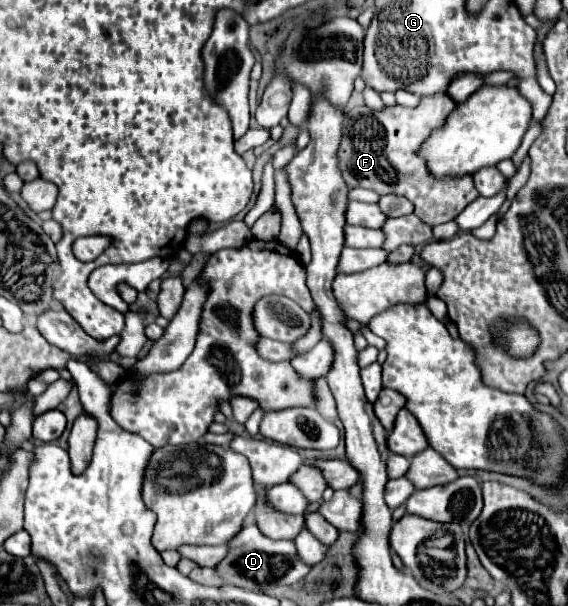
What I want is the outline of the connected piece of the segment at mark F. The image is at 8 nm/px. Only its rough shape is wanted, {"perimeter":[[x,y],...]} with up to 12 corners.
{"perimeter":[[455,102],[353,108],[339,168],[349,188],[399,194],[429,226],[479,198],[473,176],[437,178],[421,144]]}

